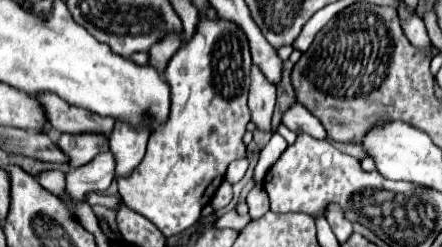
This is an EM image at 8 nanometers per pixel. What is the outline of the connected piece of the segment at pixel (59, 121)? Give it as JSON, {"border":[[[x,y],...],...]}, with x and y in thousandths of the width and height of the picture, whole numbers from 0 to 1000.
{"border":[[[93,372],[79,397],[93,413],[106,462],[106,494],[133,534],[224,534],[247,551],[256,526],[260,486],[251,470],[219,470],[210,453],[192,453],[192,437],[165,437],[161,421],[147,421],[147,405],[138,405],[133,389],[111,389],[106,372]]]}

